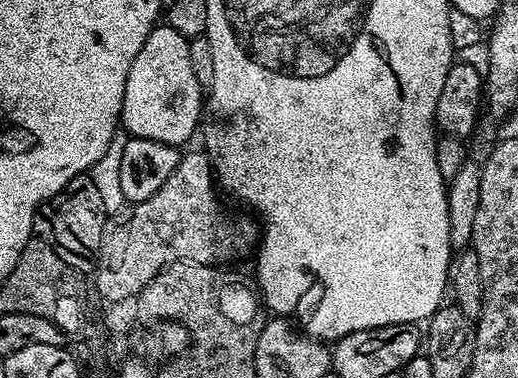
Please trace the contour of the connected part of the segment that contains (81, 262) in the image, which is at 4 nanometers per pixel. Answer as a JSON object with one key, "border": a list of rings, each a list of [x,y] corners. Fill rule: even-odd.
{"border":[[[89,173],[77,174],[60,192],[43,202],[34,216],[34,234],[45,240],[72,268],[89,271],[97,263],[102,252],[102,237],[108,225],[104,200],[100,200],[100,188],[90,179]]]}

